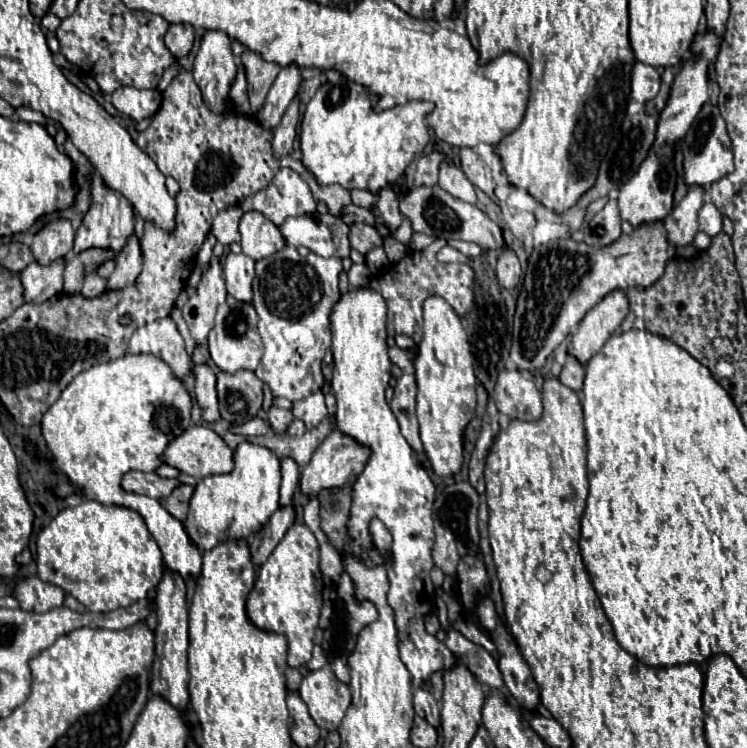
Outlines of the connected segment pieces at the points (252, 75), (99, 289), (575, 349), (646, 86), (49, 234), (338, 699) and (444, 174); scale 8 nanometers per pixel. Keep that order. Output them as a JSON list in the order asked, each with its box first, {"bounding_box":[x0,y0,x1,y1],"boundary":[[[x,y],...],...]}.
[{"bounding_box":[241,52,279,110],"boundary":[[[243,52],[241,62],[245,66],[247,74],[247,84],[249,84],[249,102],[253,110],[259,110],[263,106],[263,98],[267,96],[273,80],[279,74],[279,66],[265,62],[259,54],[255,52]]]},{"bounding_box":[81,271,105,298],"boundary":[[[96,271],[87,274],[81,294],[86,298],[95,298],[95,296],[99,296],[103,292],[105,292],[105,280],[99,280]]]},{"bounding_box":[569,290,629,362],"boundary":[[[623,290],[607,294],[579,322],[575,334],[571,336],[569,354],[581,362],[587,362],[619,330],[627,312],[629,312],[629,304]]]},{"bounding_box":[631,62,661,102],"boundary":[[[637,62],[631,74],[631,98],[635,102],[647,102],[657,96],[661,84],[661,76],[653,66]]]},{"bounding_box":[31,220,73,266],"boundary":[[[53,220],[33,236],[31,252],[35,262],[47,266],[65,258],[73,250],[73,228],[69,220]]]},{"bounding_box":[299,668,351,732],"boundary":[[[331,668],[309,672],[299,688],[301,700],[307,704],[311,718],[321,730],[335,732],[351,704],[351,690],[337,680]]]},{"bounding_box":[439,164,475,204],"boundary":[[[443,164],[441,172],[439,172],[439,186],[449,192],[451,196],[455,196],[461,202],[469,202],[475,204],[475,188],[473,184],[467,180],[467,176],[463,176],[463,172],[459,168],[455,168],[455,164]]]}]

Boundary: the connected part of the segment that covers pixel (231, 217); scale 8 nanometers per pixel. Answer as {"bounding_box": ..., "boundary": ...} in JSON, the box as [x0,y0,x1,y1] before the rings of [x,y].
{"bounding_box":[211,206,243,246],"boundary":[[[239,206],[235,208],[229,208],[229,210],[223,210],[215,216],[213,220],[213,226],[211,226],[211,234],[223,244],[223,246],[229,246],[233,242],[239,242],[241,240],[241,234],[239,234],[239,220],[243,216],[243,210]]]}

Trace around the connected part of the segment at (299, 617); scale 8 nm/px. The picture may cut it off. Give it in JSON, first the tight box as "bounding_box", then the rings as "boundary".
{"bounding_box":[247,524,321,668],"boundary":[[[293,524],[267,562],[257,570],[255,586],[247,596],[247,616],[257,628],[285,636],[289,642],[289,666],[299,668],[311,660],[321,604],[319,544],[305,524]]]}

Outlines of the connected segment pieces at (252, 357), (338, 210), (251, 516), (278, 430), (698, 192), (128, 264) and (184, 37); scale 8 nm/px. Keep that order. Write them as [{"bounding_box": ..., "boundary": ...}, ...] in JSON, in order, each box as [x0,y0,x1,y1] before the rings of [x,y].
[{"bounding_box":[209,296,263,374],"boundary":[[[227,296],[227,302],[217,308],[215,328],[209,334],[209,352],[215,366],[227,374],[235,374],[239,370],[255,370],[259,366],[263,344],[257,332],[257,314],[251,304],[239,304],[239,300],[231,300],[231,296]]]},{"bounding_box":[307,174,351,218],"boundary":[[[307,174],[307,182],[309,182],[309,186],[315,186],[315,190],[311,192],[313,198],[315,198],[317,202],[325,202],[327,208],[329,208],[329,214],[333,214],[335,218],[341,218],[341,216],[343,216],[343,208],[351,204],[351,194],[349,194],[349,190],[345,190],[345,188],[339,186],[339,184],[333,184],[333,186],[323,188],[323,186],[317,184],[317,182],[313,180],[313,176],[309,176],[309,174]]]},{"bounding_box":[183,442,279,550],"boundary":[[[249,442],[239,444],[233,454],[235,470],[229,474],[203,478],[191,496],[189,516],[183,524],[193,544],[201,550],[211,550],[221,542],[243,540],[259,532],[279,508],[279,458],[271,450]]]},{"bounding_box":[267,406,293,434],"boundary":[[[271,406],[271,410],[267,412],[267,416],[269,416],[269,426],[271,426],[271,430],[275,434],[285,434],[287,428],[289,428],[289,424],[293,422],[291,410],[281,410],[277,406]]]},{"bounding_box":[665,188,703,248],"boundary":[[[689,188],[687,196],[671,210],[665,218],[665,228],[669,244],[673,248],[683,248],[693,244],[697,230],[697,210],[703,206],[703,188]]]},{"bounding_box":[107,236,143,290],"boundary":[[[131,236],[131,240],[127,242],[127,248],[123,248],[123,252],[117,256],[115,264],[117,264],[115,272],[107,280],[107,290],[127,288],[141,274],[141,270],[143,270],[143,254],[141,254],[141,248],[139,248],[139,242],[137,242],[135,236]]]},{"bounding_box":[165,24,193,60],"boundary":[[[173,24],[169,28],[169,32],[165,34],[165,46],[169,48],[169,52],[179,60],[183,56],[187,56],[193,48],[193,28],[189,24]]]}]

